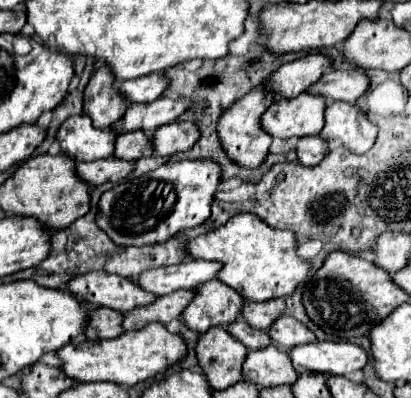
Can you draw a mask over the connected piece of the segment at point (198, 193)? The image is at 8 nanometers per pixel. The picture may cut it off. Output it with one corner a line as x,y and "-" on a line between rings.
210,158
164,164
154,172
148,172
140,178
128,178
104,192
98,202
96,222
116,244
158,244
172,238
180,230
206,222
210,218
210,206
220,182
222,170

